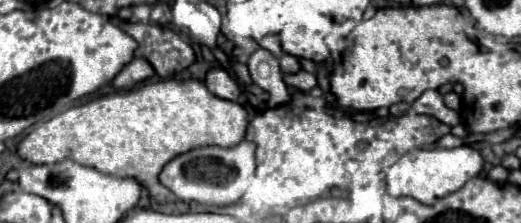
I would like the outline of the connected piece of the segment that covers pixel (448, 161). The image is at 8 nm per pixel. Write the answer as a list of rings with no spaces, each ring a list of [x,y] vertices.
[[[460,145],[454,149],[412,149],[402,155],[386,171],[386,187],[394,197],[414,197],[420,203],[432,205],[436,199],[442,199],[454,191],[460,191],[472,177],[484,169],[484,159],[478,149],[470,145]]]

